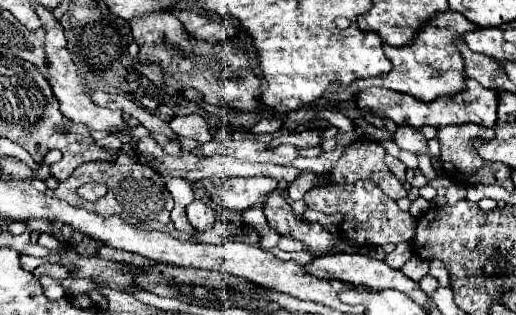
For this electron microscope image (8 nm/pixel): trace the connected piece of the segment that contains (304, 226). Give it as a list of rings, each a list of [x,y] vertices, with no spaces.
[[[274,191],[274,195],[266,195],[264,213],[266,213],[268,225],[276,233],[304,243],[304,251],[310,253],[312,257],[336,253],[330,231],[326,231],[318,223],[308,223],[302,215],[296,217],[290,203],[278,191]]]

